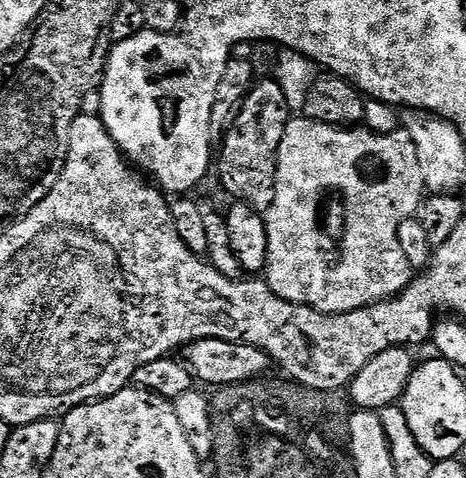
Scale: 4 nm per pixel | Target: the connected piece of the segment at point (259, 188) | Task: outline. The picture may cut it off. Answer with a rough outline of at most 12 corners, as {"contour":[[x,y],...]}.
{"contour":[[276,78],[254,82],[220,140],[226,193],[274,206],[290,118]]}

